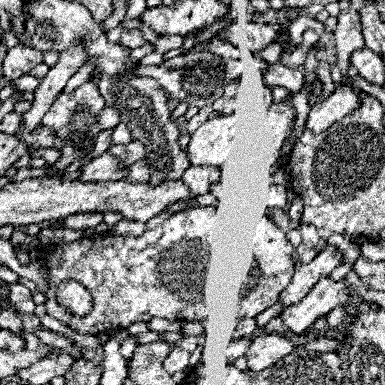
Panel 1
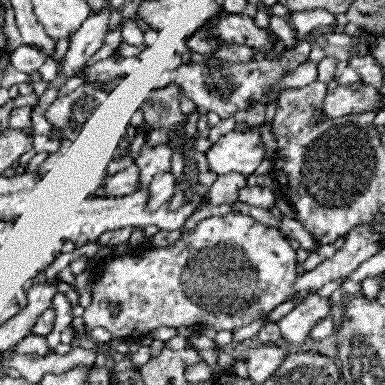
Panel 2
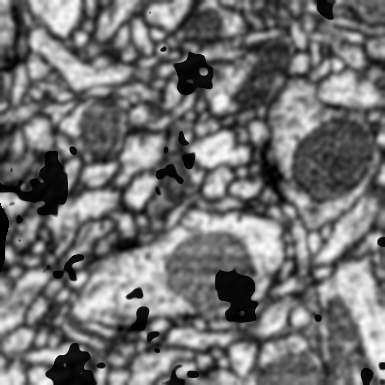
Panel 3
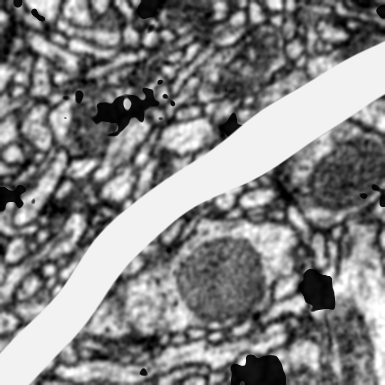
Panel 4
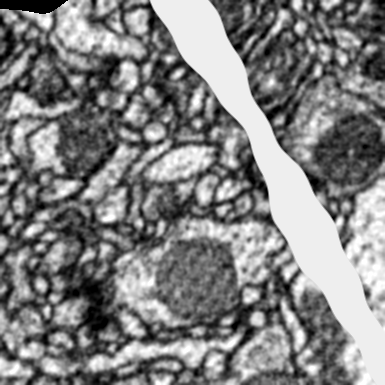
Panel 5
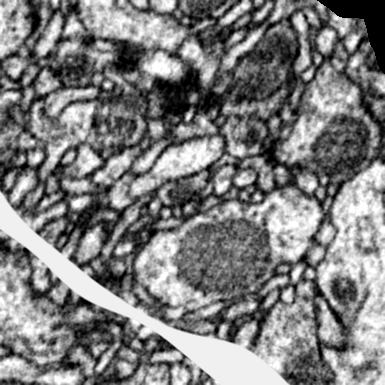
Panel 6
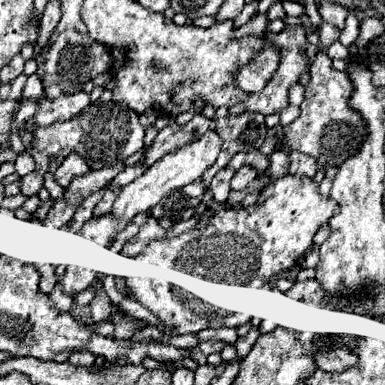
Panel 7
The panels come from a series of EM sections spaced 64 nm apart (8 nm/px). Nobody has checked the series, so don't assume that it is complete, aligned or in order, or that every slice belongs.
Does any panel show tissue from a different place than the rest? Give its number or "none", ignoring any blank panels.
none

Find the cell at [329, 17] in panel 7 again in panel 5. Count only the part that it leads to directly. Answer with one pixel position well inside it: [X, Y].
[345, 38]

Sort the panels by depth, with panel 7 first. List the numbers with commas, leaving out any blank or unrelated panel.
7, 6, 5, 4, 3, 2, 1

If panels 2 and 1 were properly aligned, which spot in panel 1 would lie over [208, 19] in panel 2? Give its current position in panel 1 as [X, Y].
[198, 15]

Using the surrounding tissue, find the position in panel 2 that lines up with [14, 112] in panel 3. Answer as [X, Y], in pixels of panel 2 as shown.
[0, 104]

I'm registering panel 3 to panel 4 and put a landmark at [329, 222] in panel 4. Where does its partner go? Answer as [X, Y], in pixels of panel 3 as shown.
[321, 212]

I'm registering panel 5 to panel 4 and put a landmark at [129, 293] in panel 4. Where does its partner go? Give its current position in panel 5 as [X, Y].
[101, 282]

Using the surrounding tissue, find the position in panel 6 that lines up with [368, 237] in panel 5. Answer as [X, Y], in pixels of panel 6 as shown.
[356, 232]

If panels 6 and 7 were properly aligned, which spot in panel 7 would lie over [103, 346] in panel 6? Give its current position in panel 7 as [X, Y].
[103, 354]

